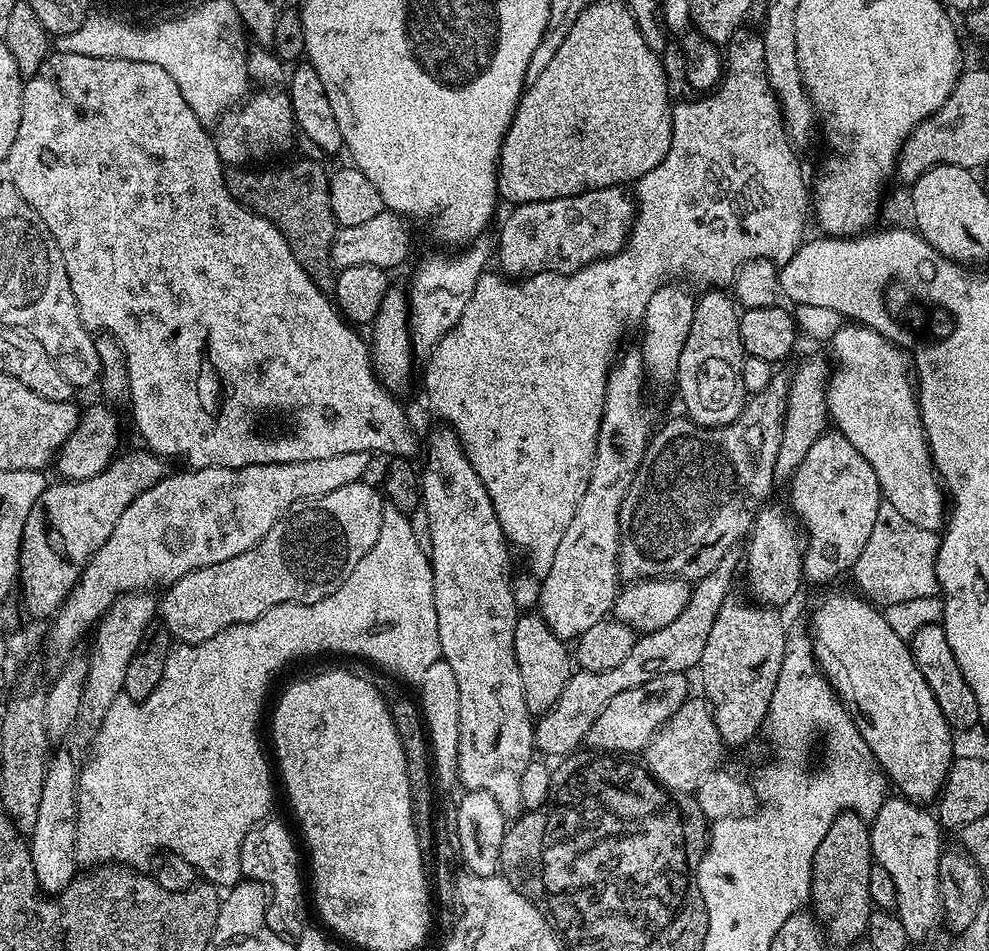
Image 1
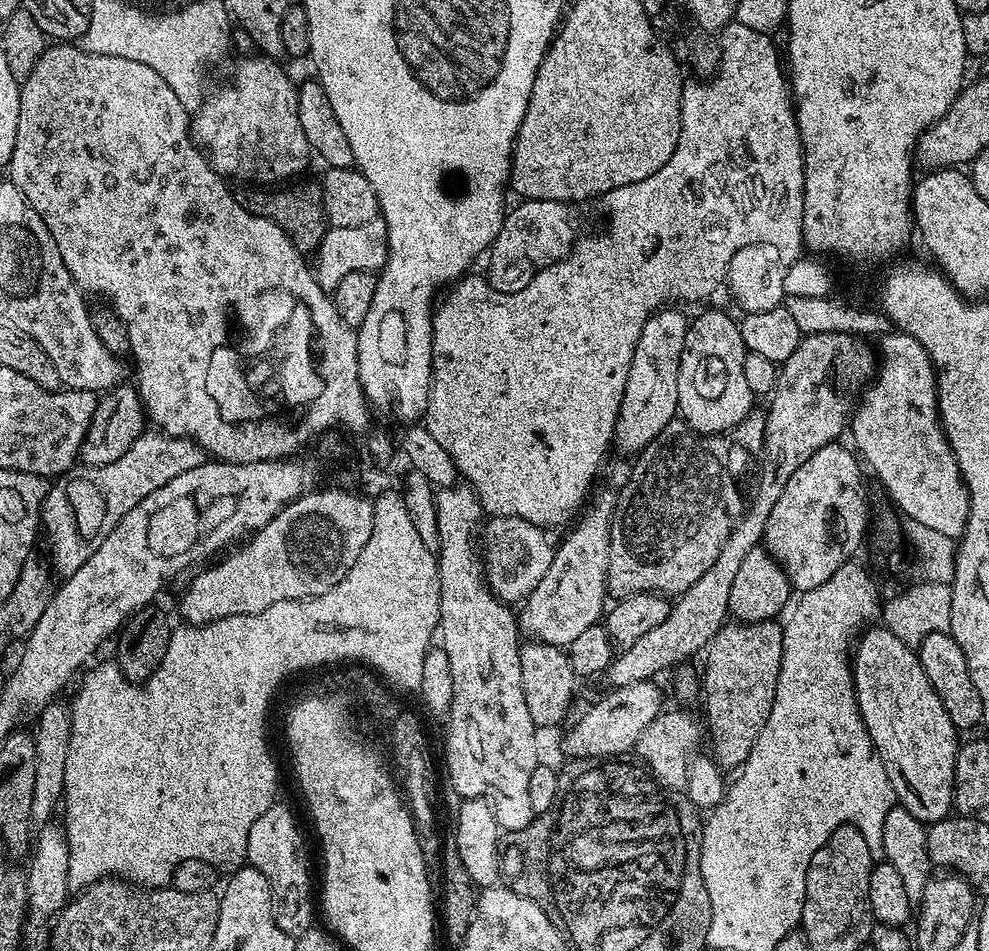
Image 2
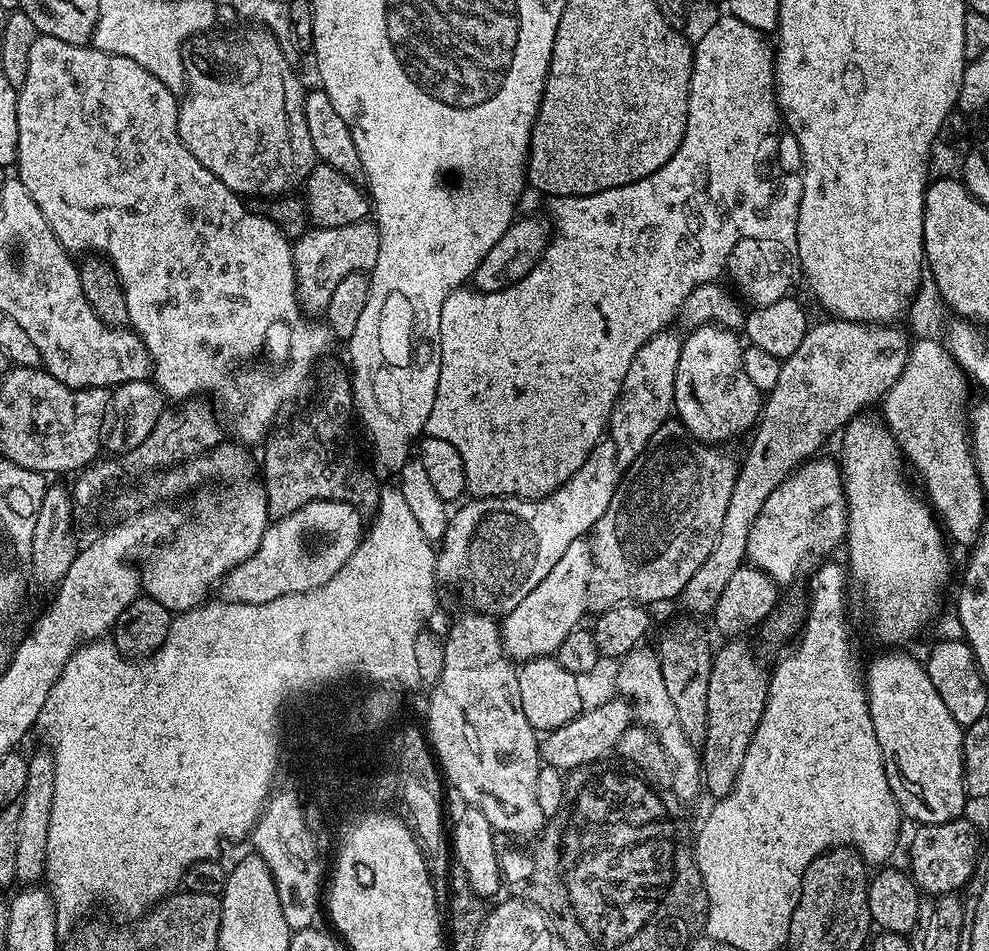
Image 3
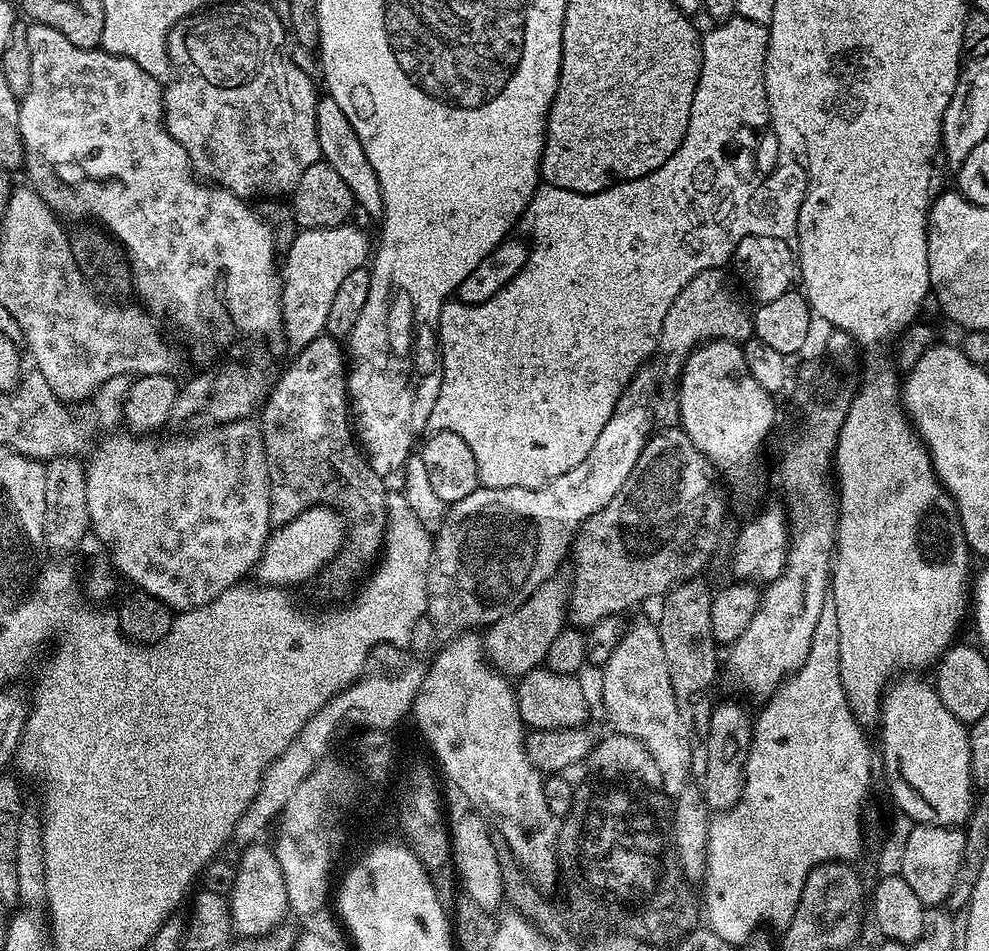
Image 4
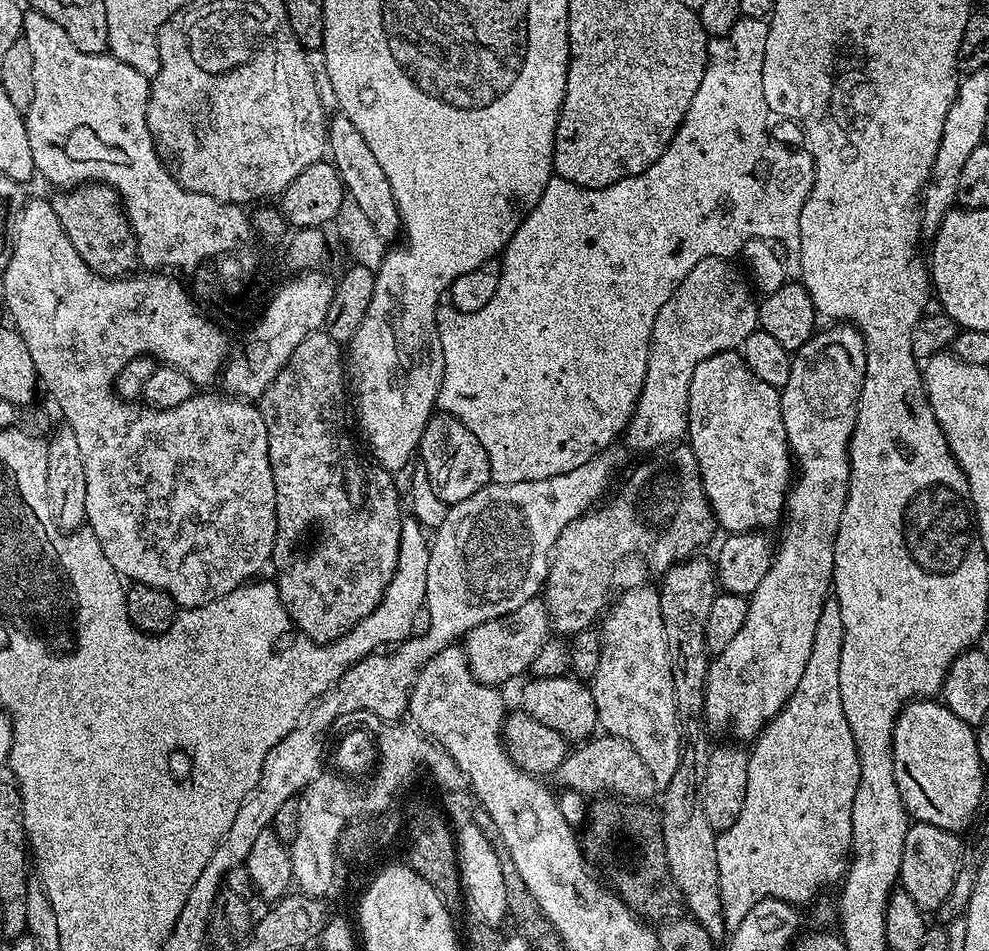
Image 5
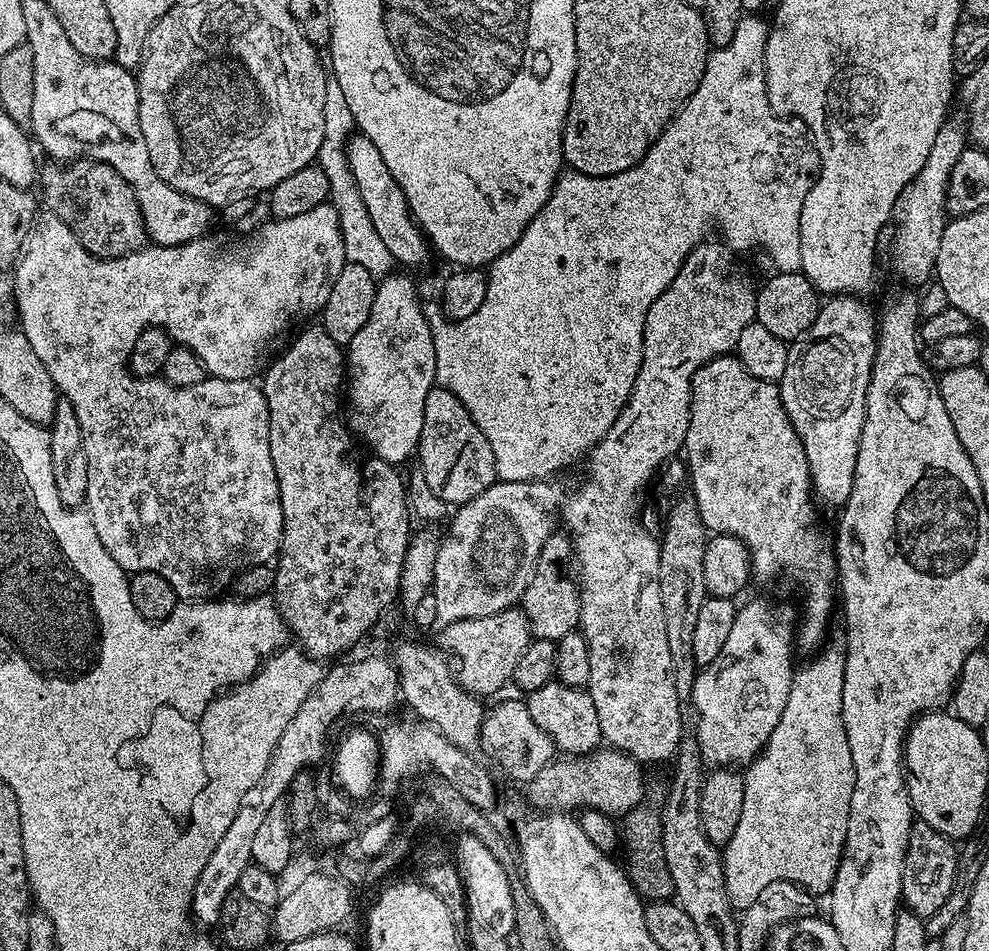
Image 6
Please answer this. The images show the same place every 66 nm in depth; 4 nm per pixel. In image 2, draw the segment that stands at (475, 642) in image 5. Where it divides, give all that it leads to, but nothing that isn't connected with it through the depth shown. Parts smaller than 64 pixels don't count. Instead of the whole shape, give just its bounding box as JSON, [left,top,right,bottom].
[518,491,616,649]

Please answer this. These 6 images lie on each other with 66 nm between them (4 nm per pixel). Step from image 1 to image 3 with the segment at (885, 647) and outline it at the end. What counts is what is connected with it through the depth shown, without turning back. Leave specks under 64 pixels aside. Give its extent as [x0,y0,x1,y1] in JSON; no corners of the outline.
[866,650,966,825]

